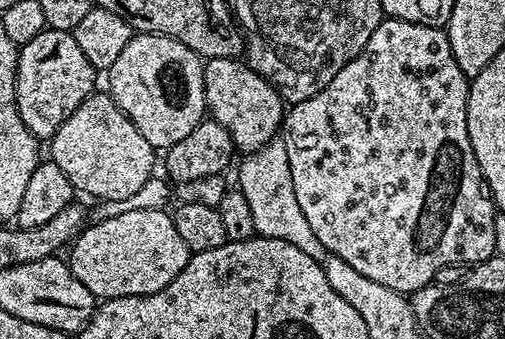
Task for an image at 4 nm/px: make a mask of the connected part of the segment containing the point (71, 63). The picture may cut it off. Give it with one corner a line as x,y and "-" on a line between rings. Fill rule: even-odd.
44,29
32,42
21,45
18,50
18,69
16,70
16,106
24,126
39,141
49,141
60,130
64,118
84,102
95,91
96,69
84,58
80,46
76,46
73,32

